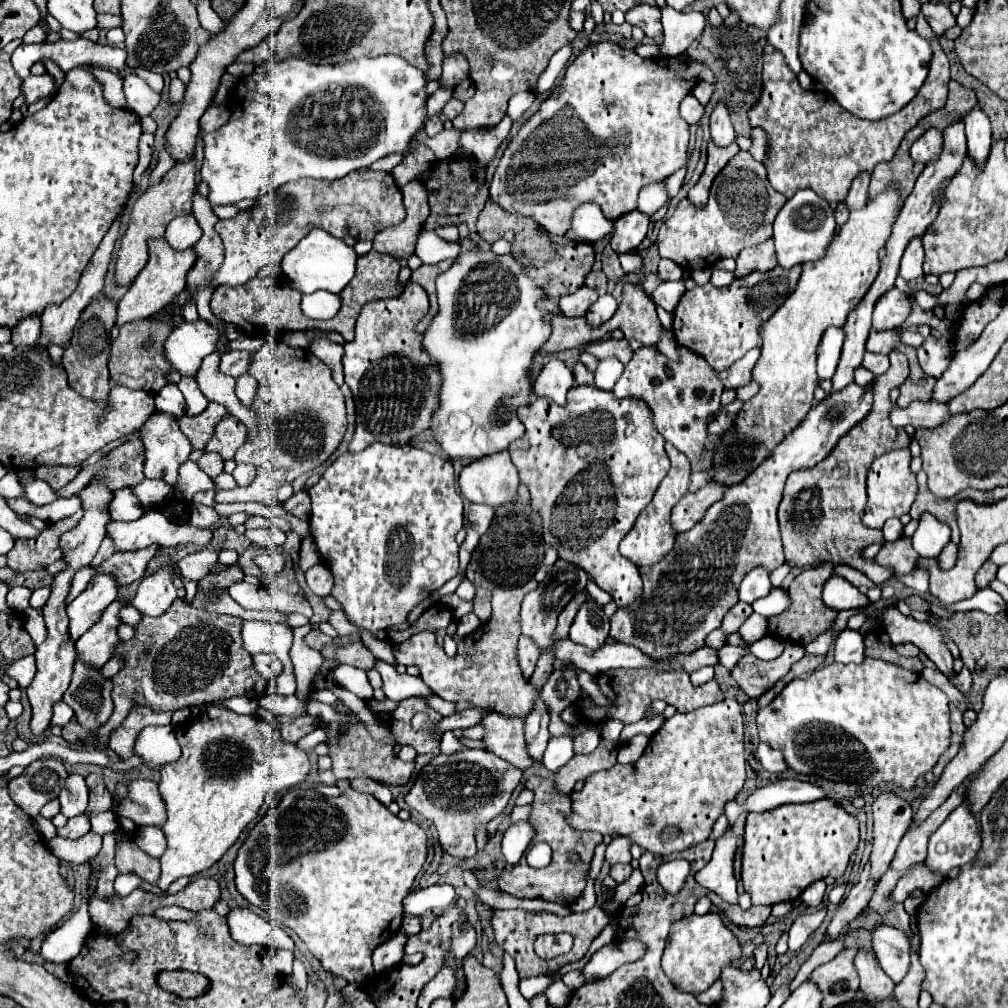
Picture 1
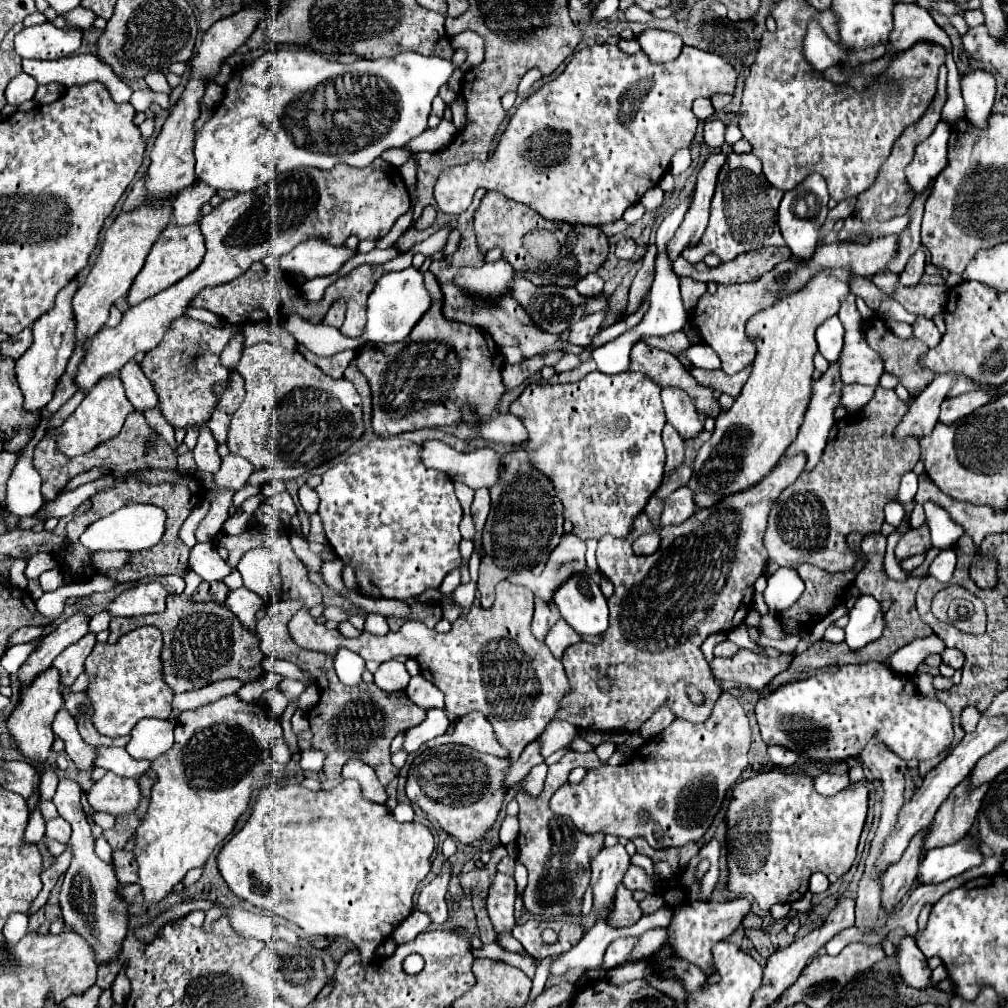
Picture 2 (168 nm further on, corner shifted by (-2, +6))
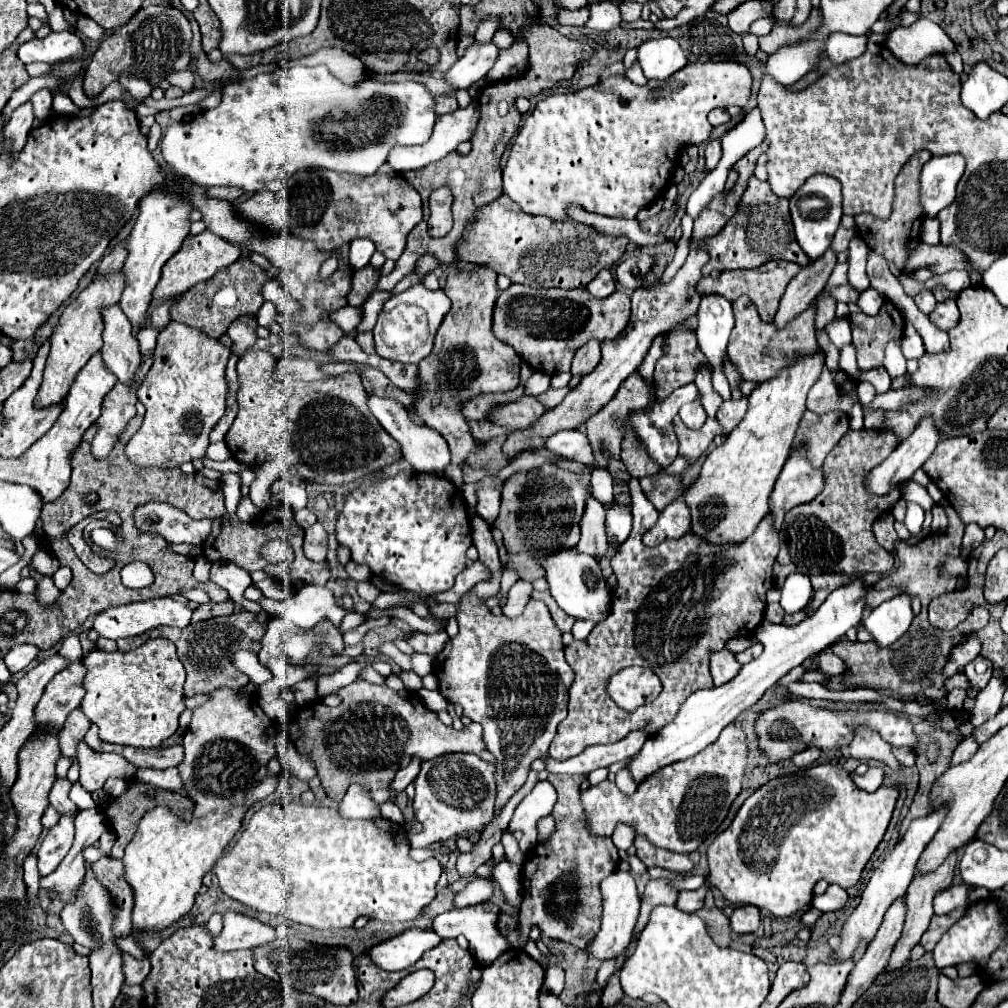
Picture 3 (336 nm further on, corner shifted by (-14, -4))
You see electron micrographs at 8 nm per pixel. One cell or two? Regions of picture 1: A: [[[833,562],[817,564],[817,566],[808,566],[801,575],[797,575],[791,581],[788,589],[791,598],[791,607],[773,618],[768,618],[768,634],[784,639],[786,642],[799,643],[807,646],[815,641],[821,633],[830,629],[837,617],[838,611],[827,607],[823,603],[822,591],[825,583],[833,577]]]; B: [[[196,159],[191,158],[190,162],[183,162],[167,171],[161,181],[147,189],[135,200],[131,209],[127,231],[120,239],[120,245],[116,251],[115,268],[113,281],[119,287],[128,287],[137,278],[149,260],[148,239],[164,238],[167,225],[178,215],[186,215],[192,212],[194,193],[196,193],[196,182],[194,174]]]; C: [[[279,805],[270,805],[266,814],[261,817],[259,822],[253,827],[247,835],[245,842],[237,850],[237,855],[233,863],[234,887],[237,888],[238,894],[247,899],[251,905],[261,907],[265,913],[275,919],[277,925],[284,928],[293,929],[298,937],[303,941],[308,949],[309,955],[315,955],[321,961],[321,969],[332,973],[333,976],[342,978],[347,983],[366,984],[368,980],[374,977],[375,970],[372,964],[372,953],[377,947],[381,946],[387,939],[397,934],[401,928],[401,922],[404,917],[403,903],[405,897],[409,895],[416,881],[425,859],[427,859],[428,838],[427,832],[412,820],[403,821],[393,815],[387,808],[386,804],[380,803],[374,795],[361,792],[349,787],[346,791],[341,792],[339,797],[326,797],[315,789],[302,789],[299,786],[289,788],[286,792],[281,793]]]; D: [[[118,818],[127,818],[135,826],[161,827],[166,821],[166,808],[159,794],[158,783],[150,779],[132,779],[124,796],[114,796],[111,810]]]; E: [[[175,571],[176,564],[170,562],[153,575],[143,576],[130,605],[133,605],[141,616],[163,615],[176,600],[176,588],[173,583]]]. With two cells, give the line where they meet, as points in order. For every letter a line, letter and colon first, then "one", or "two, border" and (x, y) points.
A: one
B: one
C: one
D: one
E: one

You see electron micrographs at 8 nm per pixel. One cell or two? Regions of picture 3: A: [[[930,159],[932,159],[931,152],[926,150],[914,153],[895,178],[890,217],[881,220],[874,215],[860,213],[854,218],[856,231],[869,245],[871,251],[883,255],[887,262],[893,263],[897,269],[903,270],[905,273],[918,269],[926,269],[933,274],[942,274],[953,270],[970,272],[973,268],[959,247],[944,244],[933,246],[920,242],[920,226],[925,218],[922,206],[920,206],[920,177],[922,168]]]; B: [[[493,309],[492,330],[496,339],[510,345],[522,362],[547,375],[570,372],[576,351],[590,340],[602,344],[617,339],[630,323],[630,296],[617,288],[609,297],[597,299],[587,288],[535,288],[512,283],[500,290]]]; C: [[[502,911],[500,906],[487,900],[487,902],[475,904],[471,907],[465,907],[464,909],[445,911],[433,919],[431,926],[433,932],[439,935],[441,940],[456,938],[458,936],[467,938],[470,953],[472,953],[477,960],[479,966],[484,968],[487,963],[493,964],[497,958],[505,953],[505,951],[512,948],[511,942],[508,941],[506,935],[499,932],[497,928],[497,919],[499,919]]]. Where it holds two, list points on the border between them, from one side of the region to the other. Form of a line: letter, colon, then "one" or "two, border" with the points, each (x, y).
A: two, border (920, 243), (908, 253), (903, 269)
B: one
C: one

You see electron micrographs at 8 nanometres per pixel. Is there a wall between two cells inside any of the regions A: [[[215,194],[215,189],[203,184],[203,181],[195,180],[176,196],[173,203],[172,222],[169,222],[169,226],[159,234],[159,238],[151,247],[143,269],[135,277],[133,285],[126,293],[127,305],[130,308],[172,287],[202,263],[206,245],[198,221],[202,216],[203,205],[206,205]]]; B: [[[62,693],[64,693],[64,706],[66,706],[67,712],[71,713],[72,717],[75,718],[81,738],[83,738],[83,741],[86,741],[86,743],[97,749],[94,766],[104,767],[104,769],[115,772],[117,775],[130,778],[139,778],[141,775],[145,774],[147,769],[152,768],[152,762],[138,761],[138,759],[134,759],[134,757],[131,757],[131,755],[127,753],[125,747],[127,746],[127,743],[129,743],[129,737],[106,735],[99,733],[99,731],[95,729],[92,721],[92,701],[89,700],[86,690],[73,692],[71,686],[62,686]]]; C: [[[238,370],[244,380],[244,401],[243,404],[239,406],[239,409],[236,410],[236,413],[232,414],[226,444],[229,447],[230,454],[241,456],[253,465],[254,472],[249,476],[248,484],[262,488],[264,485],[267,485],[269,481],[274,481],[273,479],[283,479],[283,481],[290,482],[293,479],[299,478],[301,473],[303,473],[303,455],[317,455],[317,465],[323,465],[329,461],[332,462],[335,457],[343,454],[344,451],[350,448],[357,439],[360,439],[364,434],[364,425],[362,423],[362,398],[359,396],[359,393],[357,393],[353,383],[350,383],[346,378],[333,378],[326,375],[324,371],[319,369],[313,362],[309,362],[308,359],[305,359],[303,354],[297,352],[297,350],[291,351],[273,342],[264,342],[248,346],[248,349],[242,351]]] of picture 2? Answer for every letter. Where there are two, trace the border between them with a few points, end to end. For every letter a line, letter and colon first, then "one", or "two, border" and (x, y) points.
A: two, border (171, 222), (179, 226), (197, 223)
B: two, border (124, 747), (100, 745), (97, 749)
C: one

